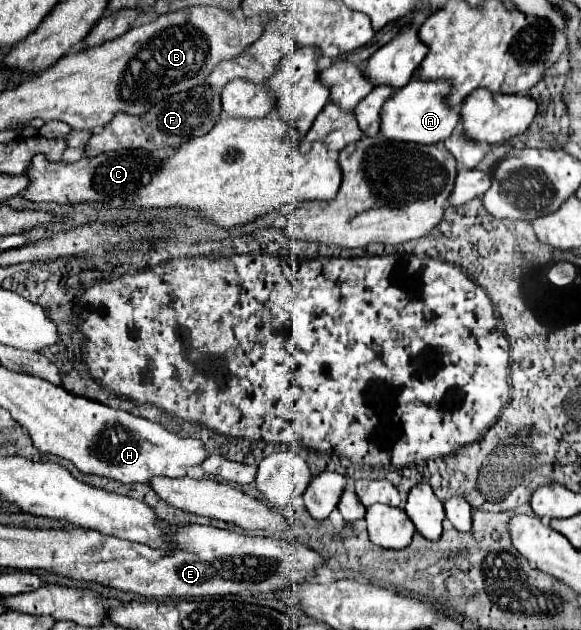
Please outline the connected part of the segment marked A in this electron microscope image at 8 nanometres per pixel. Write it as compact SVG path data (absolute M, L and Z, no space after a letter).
M411 80L401 90L395 90L393 96L385 102L381 108L381 130L389 140L397 142L415 142L415 144L437 144L451 136L455 126L459 124L459 114L449 108L443 98L449 94L451 84L449 82L423 82L423 80Z

